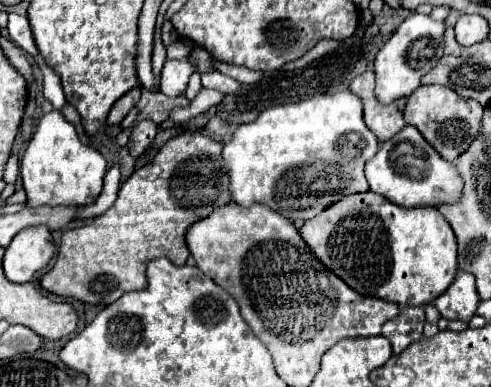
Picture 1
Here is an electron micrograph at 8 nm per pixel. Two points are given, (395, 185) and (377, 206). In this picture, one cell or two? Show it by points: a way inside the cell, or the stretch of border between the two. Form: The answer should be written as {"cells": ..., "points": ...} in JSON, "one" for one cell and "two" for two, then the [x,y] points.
{"cells":"two","points":[[370,190],[382,195],[391,203],[407,207],[407,209],[419,207],[438,208]]}

